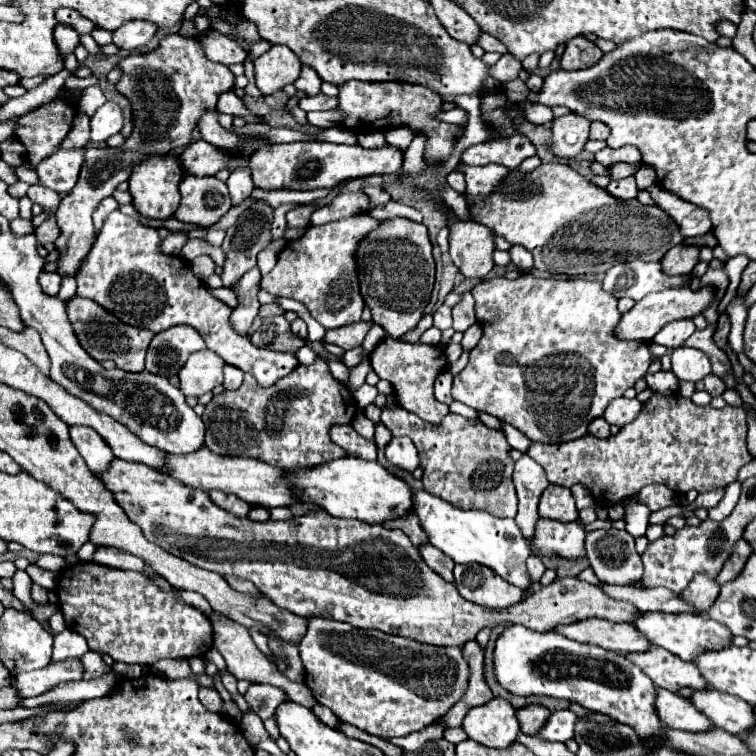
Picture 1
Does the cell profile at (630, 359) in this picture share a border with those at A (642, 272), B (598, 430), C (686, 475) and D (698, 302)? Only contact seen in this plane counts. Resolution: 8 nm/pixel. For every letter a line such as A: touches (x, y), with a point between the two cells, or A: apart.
A: touches (606, 290)
B: touches (590, 422)
C: touches (558, 443)
D: touches (625, 339)

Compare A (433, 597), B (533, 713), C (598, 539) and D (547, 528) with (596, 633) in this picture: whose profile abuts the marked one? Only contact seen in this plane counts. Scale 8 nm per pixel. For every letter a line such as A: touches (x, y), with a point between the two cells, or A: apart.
A: touches (595, 618)
B: apart
C: apart
D: apart

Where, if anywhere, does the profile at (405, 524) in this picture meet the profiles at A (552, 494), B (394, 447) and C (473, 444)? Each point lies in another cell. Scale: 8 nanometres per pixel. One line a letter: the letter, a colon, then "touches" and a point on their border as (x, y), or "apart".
A: apart
B: apart
C: apart

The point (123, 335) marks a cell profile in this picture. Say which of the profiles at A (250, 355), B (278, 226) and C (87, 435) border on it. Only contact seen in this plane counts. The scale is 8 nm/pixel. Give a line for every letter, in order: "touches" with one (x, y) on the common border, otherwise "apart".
A: touches (113, 314)
B: apart
C: apart

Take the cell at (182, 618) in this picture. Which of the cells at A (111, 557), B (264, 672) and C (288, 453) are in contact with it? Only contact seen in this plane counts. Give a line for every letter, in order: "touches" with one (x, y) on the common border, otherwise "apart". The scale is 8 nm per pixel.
A: touches (118, 568)
B: touches (212, 629)
C: apart

